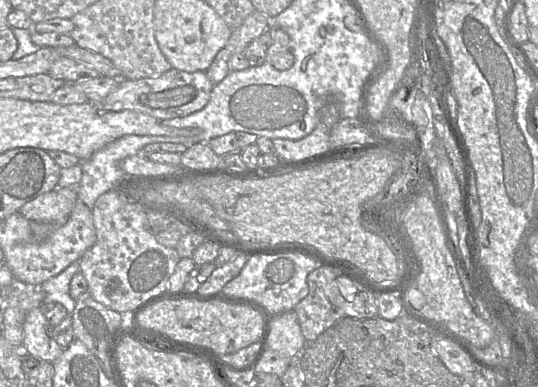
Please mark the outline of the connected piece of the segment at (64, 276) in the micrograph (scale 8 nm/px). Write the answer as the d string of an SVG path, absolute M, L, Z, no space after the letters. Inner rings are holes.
M79 262L71 263L56 276L44 281L39 287L44 293L44 303L59 303L72 315L77 300L70 296L70 282L75 273L79 272Z

